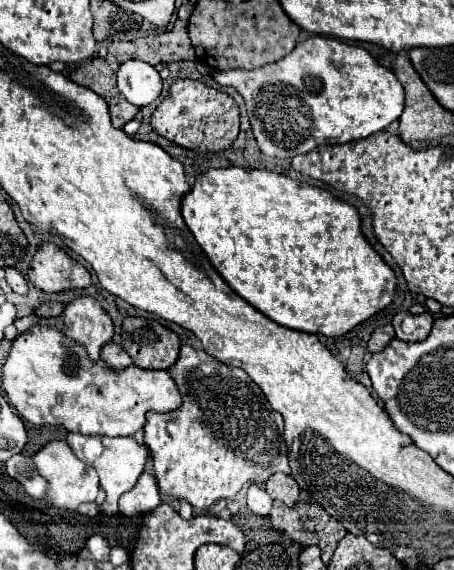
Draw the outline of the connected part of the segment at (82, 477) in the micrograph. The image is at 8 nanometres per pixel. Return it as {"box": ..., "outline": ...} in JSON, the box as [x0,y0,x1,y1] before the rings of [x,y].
{"box":[32,441,100,511],"outline":[[[50,441],[32,459],[34,459],[38,473],[48,481],[48,501],[52,505],[74,511],[82,503],[90,503],[96,499],[100,489],[97,472],[92,467],[88,467],[86,463],[82,463],[80,459],[76,459],[76,455],[72,453],[66,441]]]}

